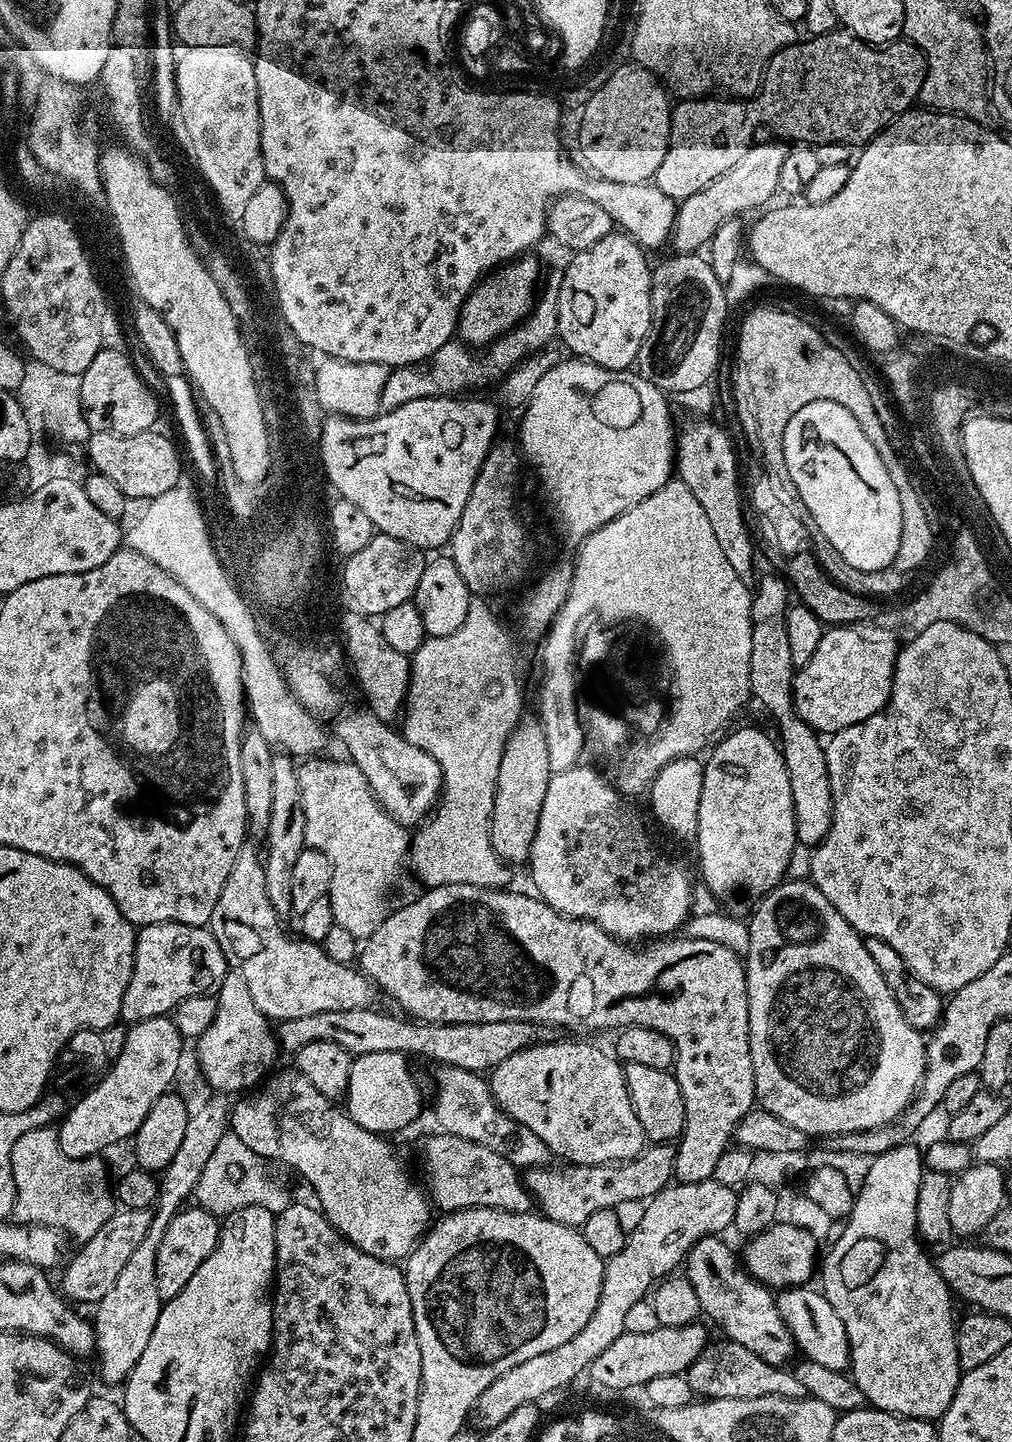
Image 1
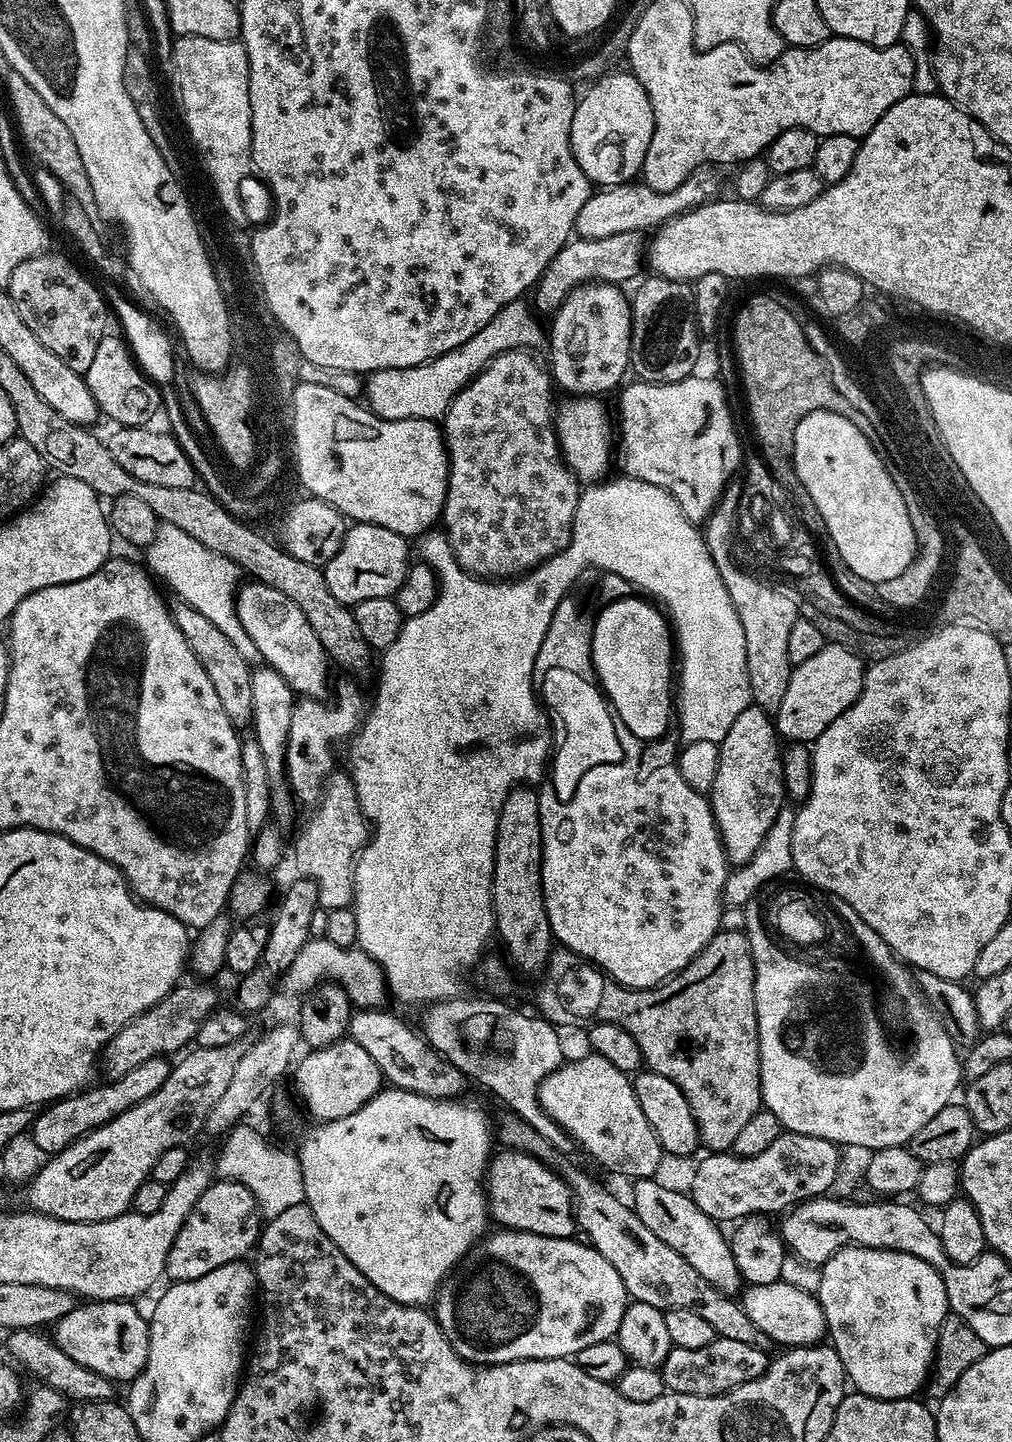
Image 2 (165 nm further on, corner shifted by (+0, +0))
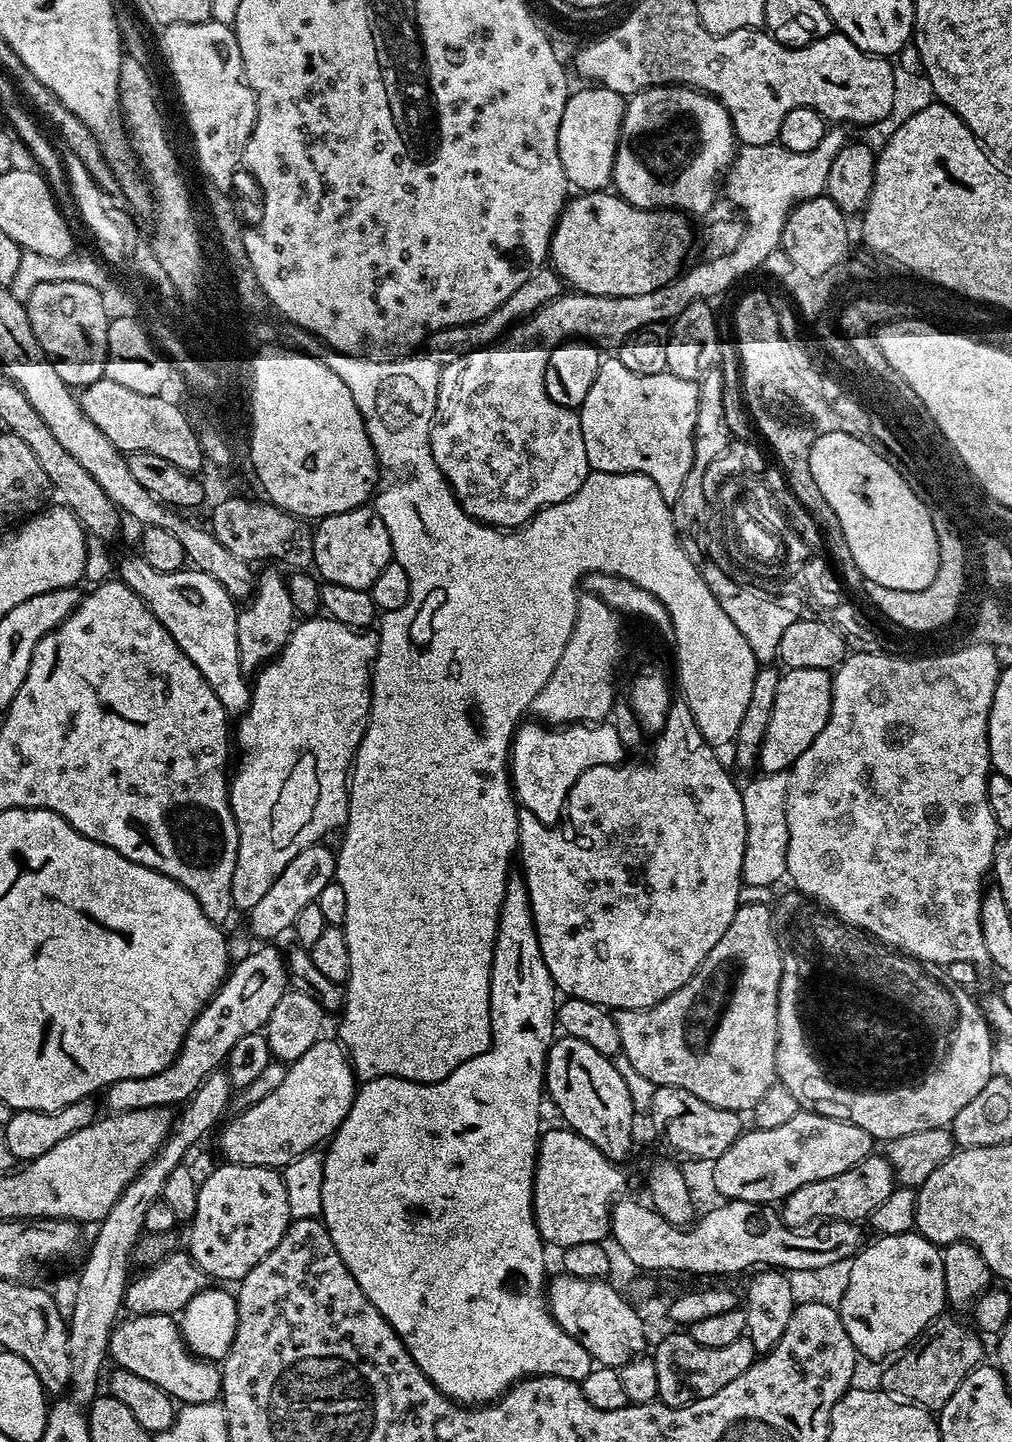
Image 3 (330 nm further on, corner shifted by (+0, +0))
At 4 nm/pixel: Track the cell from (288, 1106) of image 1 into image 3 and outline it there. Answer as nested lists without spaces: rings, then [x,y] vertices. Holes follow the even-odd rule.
[[[509,875],[506,894],[500,907],[490,974],[492,1044],[482,1054],[462,1062],[462,1066],[455,1068],[446,1079],[439,1080],[437,1084],[419,1084],[417,1080],[403,1080],[397,1076],[379,1076],[363,1081],[346,1118],[336,1129],[324,1152],[320,1216],[328,1230],[328,1237],[334,1242],[342,1262],[346,1262],[350,1274],[354,1274],[358,1286],[362,1286],[366,1298],[376,1302],[376,1309],[382,1318],[386,1318],[386,1322],[390,1322],[426,1378],[430,1378],[432,1385],[439,1388],[441,1394],[465,1406],[483,1406],[499,1401],[515,1381],[523,1380],[529,1374],[554,1375],[579,1382],[584,1379],[584,1373],[591,1372],[594,1367],[592,1355],[578,1341],[569,1340],[566,1330],[556,1324],[556,1319],[548,1311],[546,1276],[544,1280],[546,1242],[540,1236],[532,1205],[532,1191],[536,1185],[536,1147],[542,1135],[540,1099],[546,1096],[548,1049],[558,1032],[557,1007],[558,989],[542,958],[542,946],[538,942],[536,923],[532,917],[528,883],[524,881],[523,875]]]

